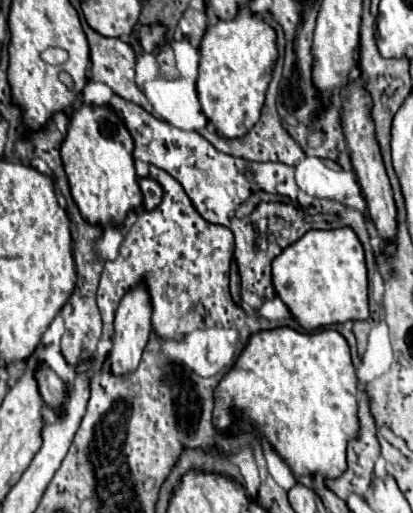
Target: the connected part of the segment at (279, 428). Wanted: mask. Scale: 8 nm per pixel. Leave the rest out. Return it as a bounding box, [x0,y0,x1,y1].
[214,327,358,477]

